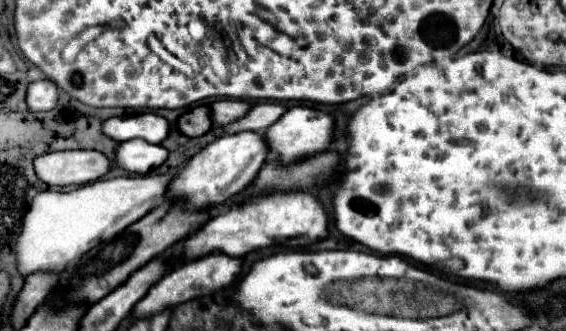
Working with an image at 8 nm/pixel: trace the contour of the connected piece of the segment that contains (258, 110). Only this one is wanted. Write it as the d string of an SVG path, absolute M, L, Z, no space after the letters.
M263 102L253 106L253 110L237 120L235 124L229 126L229 132L243 132L243 130L257 130L257 132L265 132L269 130L269 126L273 124L275 118L281 118L287 112L287 106L279 104L279 102Z

